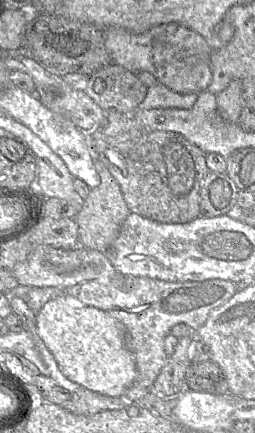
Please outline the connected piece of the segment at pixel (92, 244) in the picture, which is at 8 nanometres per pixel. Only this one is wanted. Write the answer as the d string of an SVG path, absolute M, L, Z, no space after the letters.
M98 159L94 165L100 177L100 184L91 189L75 220L79 230L79 244L87 249L105 252L119 235L121 226L131 213L123 198L121 189L106 166Z

